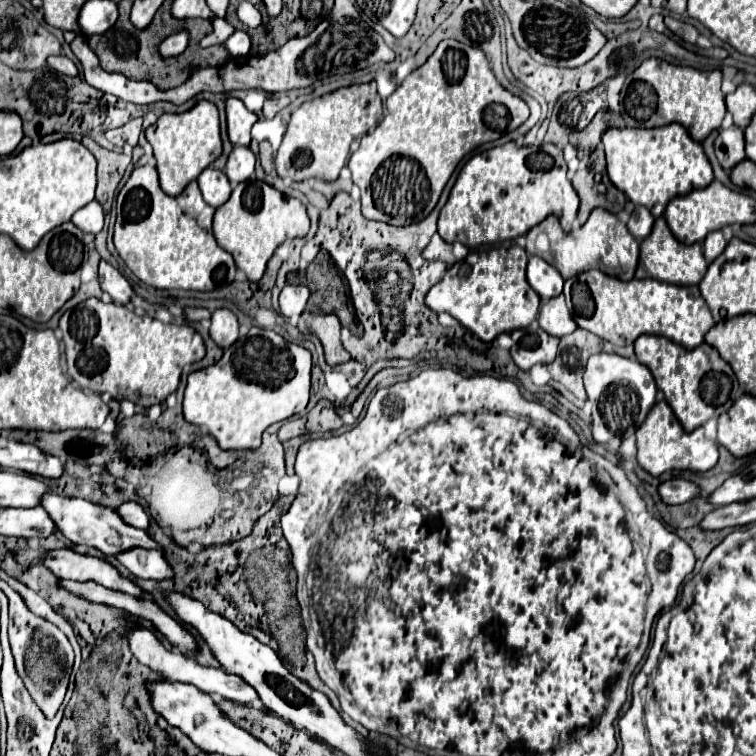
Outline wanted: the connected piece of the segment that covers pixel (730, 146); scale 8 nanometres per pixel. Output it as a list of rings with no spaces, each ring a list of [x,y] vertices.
[[[731,127],[719,133],[715,139],[715,155],[719,165],[725,171],[731,171],[737,163],[745,159],[745,141],[743,141],[743,131],[739,127]]]

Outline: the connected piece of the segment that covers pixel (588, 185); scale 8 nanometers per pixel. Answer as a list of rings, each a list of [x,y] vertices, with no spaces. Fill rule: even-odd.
[[[587,167],[587,169],[581,169],[575,173],[573,177],[573,187],[581,199],[581,205],[579,205],[579,223],[583,225],[589,217],[589,213],[595,209],[595,207],[611,207],[611,203],[615,203],[615,191],[609,191],[609,199],[605,197],[605,193],[599,191],[597,187],[597,173]]]

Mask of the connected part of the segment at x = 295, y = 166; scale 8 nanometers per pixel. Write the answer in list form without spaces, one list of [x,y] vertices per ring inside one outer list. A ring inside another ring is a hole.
[[[374,80],[365,85],[351,85],[337,89],[333,93],[327,93],[323,97],[317,97],[313,101],[303,103],[299,109],[291,113],[291,121],[287,125],[287,131],[283,135],[281,147],[275,153],[275,169],[279,177],[291,177],[293,181],[305,181],[311,177],[323,179],[323,181],[335,181],[339,177],[339,171],[345,167],[349,159],[349,147],[355,139],[363,137],[371,127],[371,119],[381,119],[383,115],[383,101],[379,97],[377,84]]]

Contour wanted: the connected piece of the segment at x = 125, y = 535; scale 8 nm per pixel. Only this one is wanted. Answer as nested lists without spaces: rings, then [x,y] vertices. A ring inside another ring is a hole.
[[[45,493],[41,497],[39,505],[53,519],[55,527],[69,541],[73,541],[77,545],[95,547],[105,555],[115,555],[115,553],[119,553],[119,549],[129,549],[131,545],[143,545],[145,549],[161,549],[159,545],[155,545],[155,541],[151,541],[151,537],[147,537],[147,533],[143,529],[135,529],[135,527],[127,525],[113,509],[109,509],[105,505],[97,505],[97,503],[91,503],[85,499],[77,499],[77,497],[61,497],[55,493]]]

